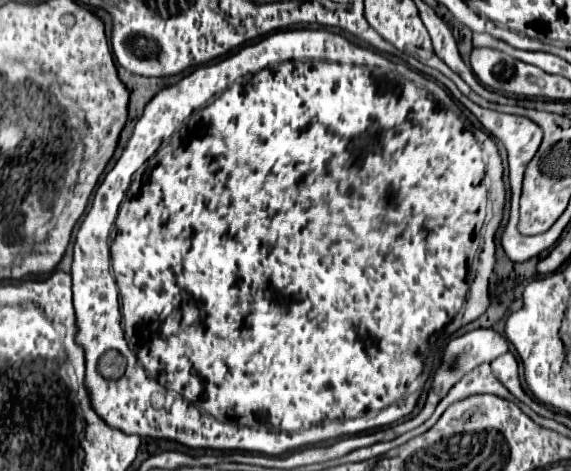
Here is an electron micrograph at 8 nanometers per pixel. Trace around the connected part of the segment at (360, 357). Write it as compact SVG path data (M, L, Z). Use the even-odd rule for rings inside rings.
M323 27L278 30L278 33L262 37L252 45L244 45L236 53L196 67L176 85L154 95L144 107L122 157L96 189L92 207L76 235L72 263L74 311L78 343L82 343L86 351L86 387L94 411L108 425L124 433L176 439L192 449L248 451L264 455L282 455L304 445L376 430L404 419L414 409L420 395L420 391L410 395L404 393L416 379L416 373L422 373L424 353L430 347L428 337L432 339L434 335L436 341L444 329L444 334L451 336L480 317L490 304L488 287L494 267L494 233L502 221L504 209L503 173L502 158L494 140L482 129L472 126L441 85L426 79L418 71L412 71L404 63L392 63L369 47L350 43L341 32ZM372 127L376 127L380 155L374 155L370 167L364 167L354 183L350 183L346 173L346 161L350 159L348 145L354 139L362 139ZM108 349L120 349L128 359L126 375L118 381L102 379L98 373L100 353ZM154 393L164 395L166 403L160 409L154 409L150 403Z

